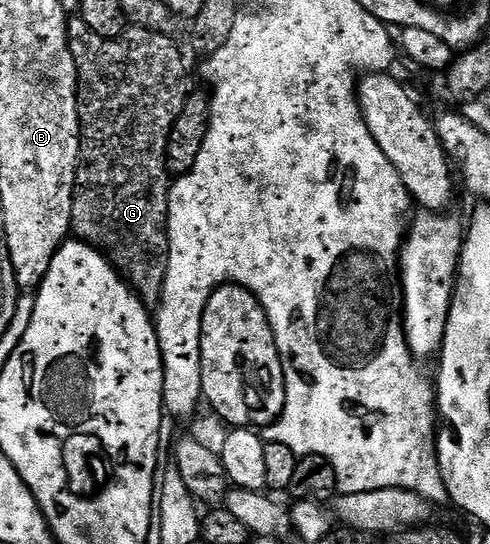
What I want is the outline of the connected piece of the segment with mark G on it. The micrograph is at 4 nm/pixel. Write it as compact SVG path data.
M79 17L68 20L68 44L77 71L80 164L72 194L72 231L81 243L99 249L124 282L152 309L160 302L168 268L170 172L166 149L170 129L178 121L190 87L184 84L184 55L172 35L125 26L116 38L104 39Z

